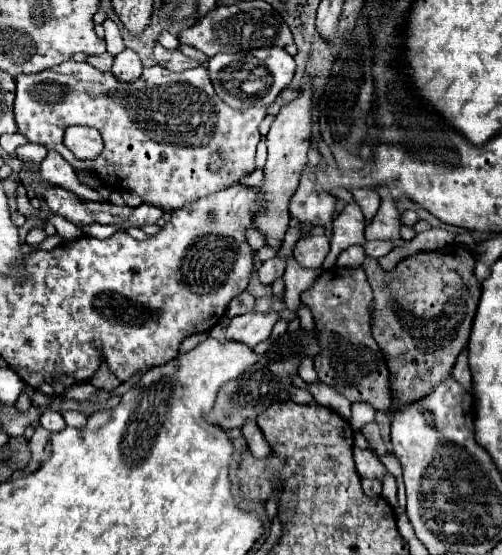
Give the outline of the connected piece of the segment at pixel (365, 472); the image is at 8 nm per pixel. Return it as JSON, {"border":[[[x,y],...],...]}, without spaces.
{"border":[[[355,446],[353,448],[353,458],[355,458],[355,466],[357,466],[357,472],[359,472],[361,478],[383,478],[385,466],[369,450],[363,450],[363,448]]]}

